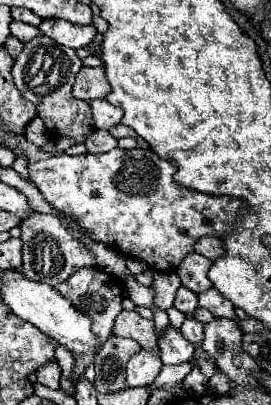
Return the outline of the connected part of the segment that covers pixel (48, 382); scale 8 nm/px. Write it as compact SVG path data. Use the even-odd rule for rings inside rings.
M50 363L50 365L44 365L42 369L38 369L38 381L50 389L60 389L60 367L58 363Z

